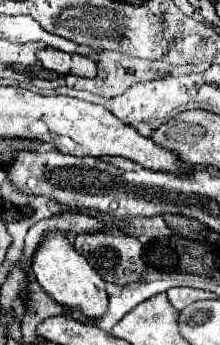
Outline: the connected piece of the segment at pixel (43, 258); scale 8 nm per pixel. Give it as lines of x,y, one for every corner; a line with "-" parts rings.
50,233
40,249
34,255
32,261
32,271
42,285
42,289
60,305
64,305
68,311
80,313
86,321
100,319
108,311
108,293
106,293
106,283
98,273
90,267
90,263
76,253
76,249
70,245
70,241
60,235
60,233

